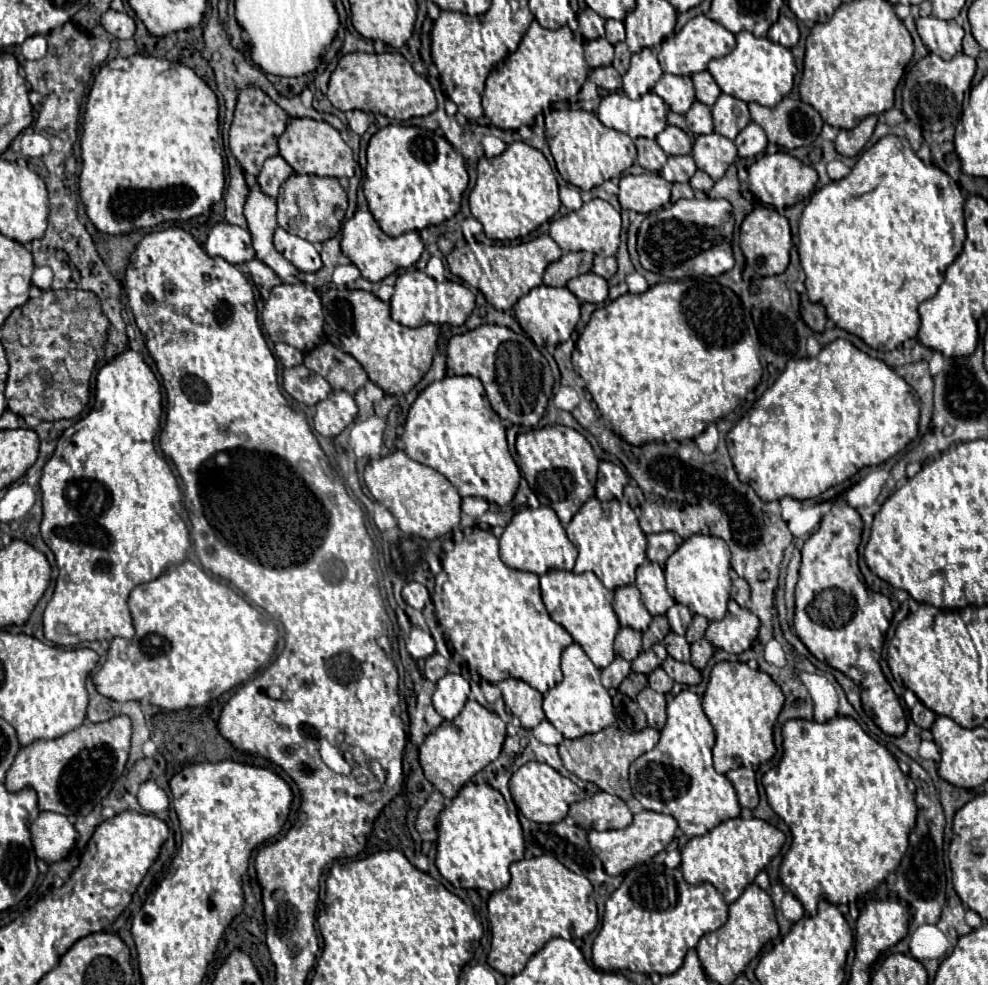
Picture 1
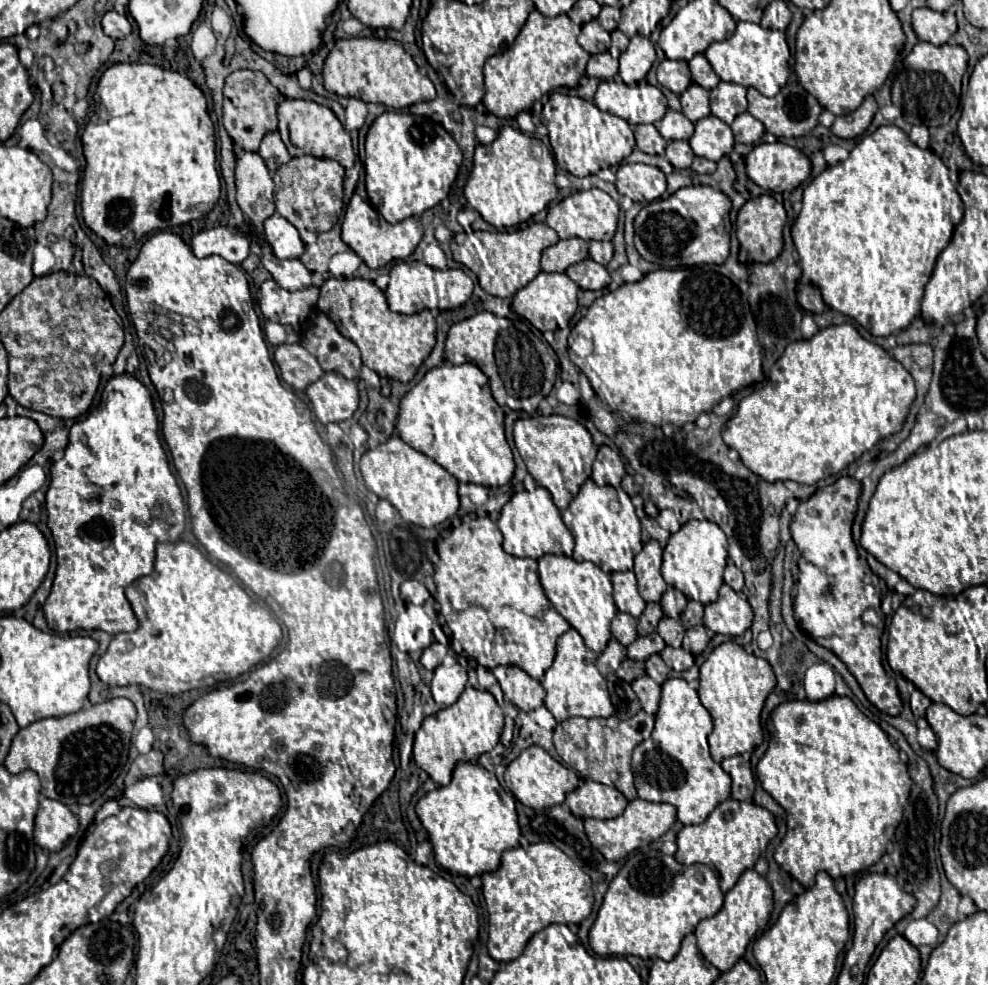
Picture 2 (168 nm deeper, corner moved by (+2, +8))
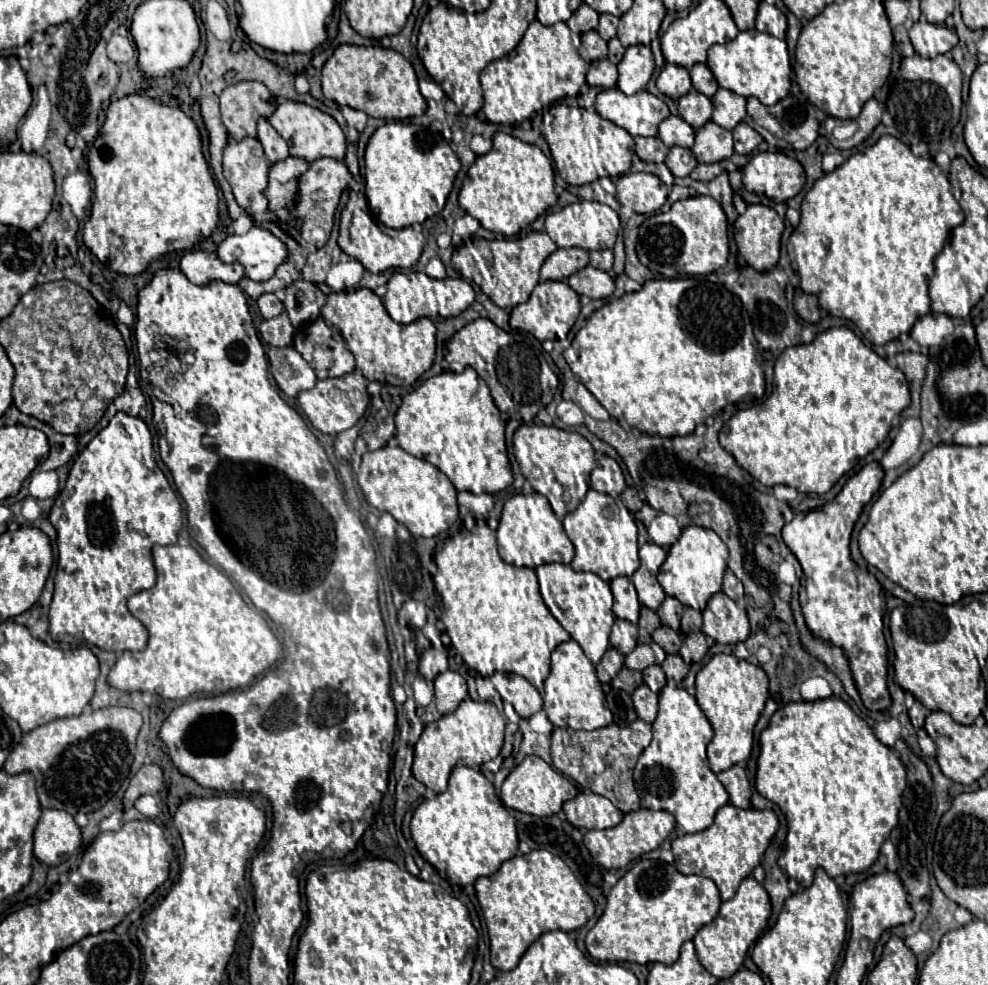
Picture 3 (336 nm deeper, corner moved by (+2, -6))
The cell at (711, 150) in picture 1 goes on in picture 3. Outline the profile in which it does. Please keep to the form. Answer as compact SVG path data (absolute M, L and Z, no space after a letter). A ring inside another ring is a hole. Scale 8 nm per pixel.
M707 122L697 130L691 150L699 164L719 164L733 156L733 136L729 130L717 126L715 122Z

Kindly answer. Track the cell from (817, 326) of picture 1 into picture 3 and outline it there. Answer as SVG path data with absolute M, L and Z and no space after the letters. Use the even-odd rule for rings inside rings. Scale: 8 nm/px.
M796 288L793 304L795 310L797 310L797 314L805 322L811 322L811 324L817 324L819 322L821 314L819 314L819 304L817 304L817 298L815 296L803 294L800 288Z

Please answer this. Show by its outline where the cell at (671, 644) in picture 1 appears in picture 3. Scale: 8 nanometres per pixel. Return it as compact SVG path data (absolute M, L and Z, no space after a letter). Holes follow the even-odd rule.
M661 626L653 632L653 642L657 642L667 654L679 654L683 634L677 630L671 630L669 626Z

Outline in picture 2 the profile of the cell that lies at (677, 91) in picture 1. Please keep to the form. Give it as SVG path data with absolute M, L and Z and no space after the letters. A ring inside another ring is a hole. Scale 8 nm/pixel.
M663 60L657 66L657 80L661 86L669 88L677 96L685 92L685 88L691 84L691 72L685 60Z

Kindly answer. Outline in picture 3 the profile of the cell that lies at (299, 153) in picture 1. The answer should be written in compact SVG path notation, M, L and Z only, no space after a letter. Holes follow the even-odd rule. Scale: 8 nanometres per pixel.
M281 102L275 110L275 114L269 118L269 124L283 136L283 140L287 140L289 144L289 154L293 158L303 158L305 162L313 162L317 158L335 158L339 162L345 160L345 134L339 128L339 124L325 112L307 106L307 104L299 104L299 102Z

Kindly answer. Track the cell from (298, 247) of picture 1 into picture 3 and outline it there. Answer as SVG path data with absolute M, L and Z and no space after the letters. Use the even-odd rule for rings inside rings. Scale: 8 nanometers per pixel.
M253 226L247 234L233 234L223 240L217 248L223 262L239 262L245 268L245 276L257 282L269 280L277 266L287 262L287 246L269 230Z

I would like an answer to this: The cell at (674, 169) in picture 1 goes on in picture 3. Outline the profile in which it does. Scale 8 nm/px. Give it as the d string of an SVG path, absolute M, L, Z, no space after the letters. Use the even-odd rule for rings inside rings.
M671 148L669 156L665 160L667 168L671 170L673 176L677 178L685 178L691 174L691 170L697 166L697 158L693 156L693 152L689 148Z

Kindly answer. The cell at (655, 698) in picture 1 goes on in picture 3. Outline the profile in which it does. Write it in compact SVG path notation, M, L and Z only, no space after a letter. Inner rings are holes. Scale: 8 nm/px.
M645 684L639 686L635 692L633 692L633 704L635 704L635 710L637 710L637 716L645 722L653 722L657 718L657 694L651 692Z

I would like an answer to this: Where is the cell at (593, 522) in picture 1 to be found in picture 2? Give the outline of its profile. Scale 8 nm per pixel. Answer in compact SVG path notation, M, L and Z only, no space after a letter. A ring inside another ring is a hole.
M591 478L583 482L579 494L571 500L567 510L563 512L563 522L575 536L573 558L577 562L593 562L603 572L613 574L621 570L633 570L633 558L641 552L641 524L631 498L623 491L617 491L613 486L597 486ZM617 497L622 505L621 510L611 510L609 504Z

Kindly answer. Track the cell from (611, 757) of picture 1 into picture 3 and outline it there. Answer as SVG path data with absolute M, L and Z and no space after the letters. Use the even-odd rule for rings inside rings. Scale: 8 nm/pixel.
M635 720L631 726L627 728L619 728L617 724L599 728L599 730L571 730L571 728L553 728L551 734L551 758L553 758L553 766L569 776L571 780L575 780L581 788L589 788L595 794L601 794L605 798L609 798L621 812L635 812L639 808L639 796L633 784L633 768L637 764L639 754L649 746L652 740L652 724L647 724L643 720Z

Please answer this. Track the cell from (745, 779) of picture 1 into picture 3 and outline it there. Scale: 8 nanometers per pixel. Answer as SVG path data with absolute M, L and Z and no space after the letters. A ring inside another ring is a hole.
M739 765L719 772L719 780L729 792L731 804L737 808L751 808L752 787L749 786L749 780L745 769Z

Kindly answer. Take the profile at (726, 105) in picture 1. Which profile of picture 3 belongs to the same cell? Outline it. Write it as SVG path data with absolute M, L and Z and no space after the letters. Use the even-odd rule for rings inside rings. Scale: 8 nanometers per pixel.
M719 88L717 94L711 98L713 102L713 122L725 130L733 130L739 122L745 120L745 98Z

